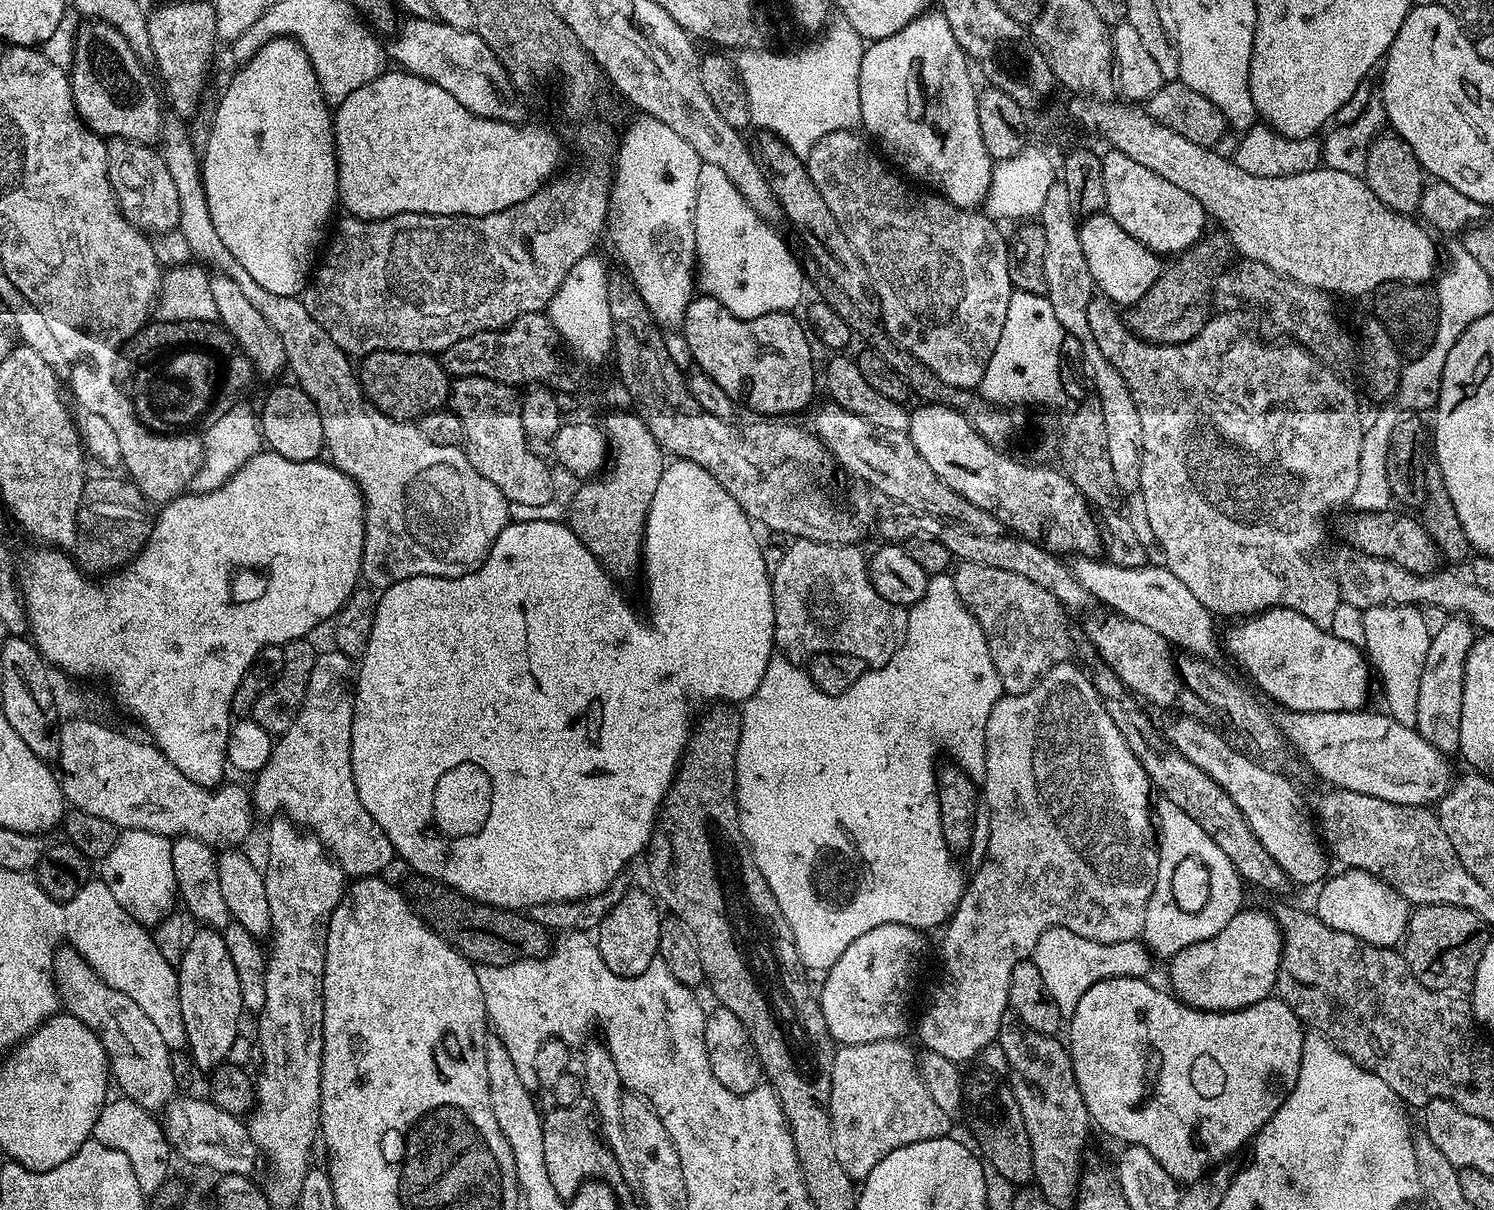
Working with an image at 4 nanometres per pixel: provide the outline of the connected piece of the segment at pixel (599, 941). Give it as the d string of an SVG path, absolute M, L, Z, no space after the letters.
M630 889L607 914L596 929L596 945L599 956L610 970L612 976L628 979L642 974L653 958L659 955L660 916L655 897L645 889Z

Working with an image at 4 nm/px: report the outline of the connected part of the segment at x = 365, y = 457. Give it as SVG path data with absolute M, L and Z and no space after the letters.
M176 124L171 128L172 125L163 133L162 144L165 144L165 148L162 148L162 155L166 162L166 170L170 170L170 178L174 178L174 186L178 190L178 206L180 207L178 230L189 242L193 257L197 261L212 259L220 267L217 269L223 275L234 278L234 282L238 282L238 286L242 286L242 294L246 294L246 298L250 298L250 302L254 302L254 306L258 306L262 318L266 318L266 322L270 322L270 326L274 326L278 338L282 338L282 346L286 346L287 371L289 373L292 371L296 375L295 383L313 400L314 406L317 407L318 416L322 422L322 434L324 435L324 448L326 449L327 459L338 470L342 470L349 478L355 480L356 484L360 487L360 492L364 495L364 549L362 550L362 566L360 567L363 583L369 589L383 590L389 588L391 584L402 582L406 578L414 578L415 576L445 576L446 578L454 578L455 576L464 576L468 572L473 572L475 568L479 568L484 563L484 559L487 558L488 551L494 546L498 534L502 534L504 527L510 523L510 505L508 499L502 494L502 490L498 490L498 486L494 486L494 482L490 482L490 478L482 478L482 474L478 474L478 470L474 470L474 466L468 460L468 453L464 451L463 447L434 446L434 442L426 442L426 438L422 438L419 427L415 423L391 420L389 416L379 412L364 396L357 369L354 367L348 353L343 352L337 346L334 338L330 338L330 334L326 334L326 330L322 330L322 326L318 326L318 322L314 322L314 318L310 318L303 299L294 296L270 294L268 290L262 290L262 286L258 286L258 282L254 282L254 278L250 278L250 274L246 274L246 270L242 270L242 266L230 254L230 250L226 250L226 246L222 246L222 238L218 238L218 230L214 230L214 222L210 216L210 210L206 206L202 166L198 161L197 149L192 147L189 129L187 127L184 129L180 124Z

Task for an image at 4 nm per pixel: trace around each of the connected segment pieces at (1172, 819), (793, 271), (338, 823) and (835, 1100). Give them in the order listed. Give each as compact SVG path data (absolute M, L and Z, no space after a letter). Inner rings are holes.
M1176 808L1172 812L1162 810L1158 816L1158 828L1160 831L1158 847L1162 849L1166 858L1164 859L1164 872L1171 872L1177 868L1179 856L1183 856L1183 852L1189 855L1198 854L1206 862L1210 860L1210 862L1222 864L1222 866L1218 866L1222 872L1214 874L1214 896L1208 896L1208 876L1204 876L1204 868L1200 868L1200 864L1192 864L1192 860L1188 860L1188 864L1184 862L1184 908L1200 909L1201 905L1204 906L1204 920L1194 920L1194 924L1188 922L1188 926L1184 926L1185 929L1188 929L1189 940L1192 943L1198 942L1205 936L1212 936L1218 930L1222 930L1222 926L1226 926L1226 922L1230 922L1230 918L1234 918L1234 914L1242 911L1246 904L1244 901L1245 885L1237 874L1235 866L1230 862L1230 858L1226 858L1226 854L1222 854L1222 850L1217 846L1215 840L1210 838L1210 834L1206 834L1206 830L1198 827L1196 820L1184 813L1184 809ZM1202 926L1204 926L1204 930L1190 930L1190 928L1202 928Z
M701 166L696 199L696 268L698 288L712 296L730 314L743 320L771 312L792 312L804 296L806 277L797 264L780 264L776 232L769 221L752 211L722 170Z
M335 650L321 651L316 658L314 670L310 670L310 682L306 690L304 708L294 718L290 730L279 733L272 746L272 757L261 772L255 773L256 789L250 795L255 807L268 814L282 811L302 826L307 826L330 849L345 877L380 876L394 855L390 838L370 818L362 798L358 798L358 786L354 786L354 770L350 762L350 734L354 722L354 660L353 657Z
M903 1039L879 1040L865 1044L845 1044L836 1048L832 1063L832 1085L828 1117L832 1119L832 1137L834 1154L842 1162L842 1170L852 1177L853 1181L863 1181L865 1176L894 1150L907 1144L932 1140L936 1136L949 1135L950 1118L942 1114L942 1109L930 1098L928 1083L920 1074L918 1056Z

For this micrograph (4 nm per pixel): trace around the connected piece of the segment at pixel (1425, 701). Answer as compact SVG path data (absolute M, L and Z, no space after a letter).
M1460 614L1449 615L1446 626L1431 636L1426 662L1419 683L1416 731L1439 752L1456 754L1460 751L1462 726L1462 690L1466 678L1466 660L1472 644L1478 638L1471 619Z

